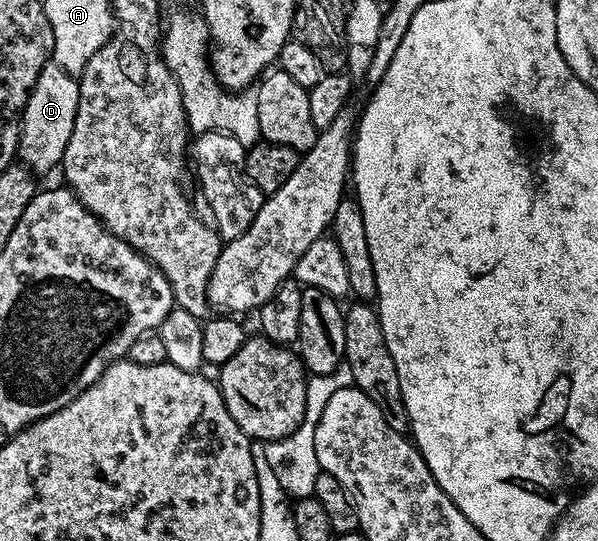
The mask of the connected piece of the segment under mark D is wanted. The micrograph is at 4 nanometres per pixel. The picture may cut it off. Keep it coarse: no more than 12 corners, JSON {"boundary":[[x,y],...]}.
{"boundary":[[45,64],[21,115],[20,163],[37,174],[65,157],[78,77]]}

